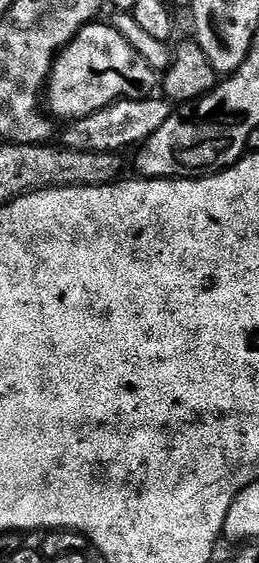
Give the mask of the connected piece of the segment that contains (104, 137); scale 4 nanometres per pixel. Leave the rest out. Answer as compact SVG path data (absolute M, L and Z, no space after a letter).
M148 97L145 99L119 99L110 103L105 109L97 109L97 113L89 113L83 119L74 120L71 127L63 135L62 146L74 151L92 151L93 153L126 152L126 147L138 148L146 143L165 121L169 121L173 107L166 98Z

